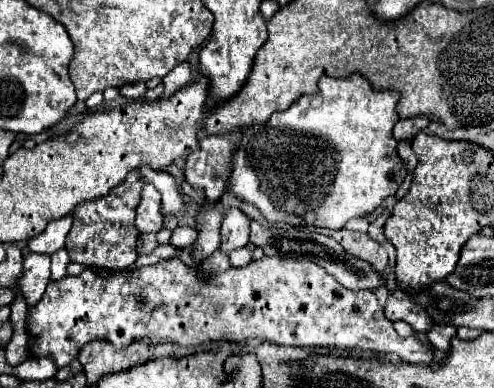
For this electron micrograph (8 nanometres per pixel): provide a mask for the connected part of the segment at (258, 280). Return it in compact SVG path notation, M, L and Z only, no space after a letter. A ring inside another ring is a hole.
M262 256L244 268L230 268L210 280L202 280L194 268L182 264L178 258L162 260L154 266L138 270L114 272L108 278L102 278L92 270L84 270L80 276L64 276L58 282L50 282L42 300L28 310L26 320L30 356L52 356L58 368L70 364L84 344L98 338L112 342L116 350L126 348L138 338L148 340L150 344L172 340L184 346L208 344L216 340L240 344L272 340L286 346L338 346L366 354L394 352L408 364L432 364L434 360L434 352L428 344L422 344L416 336L398 336L392 322L384 316L384 306L374 292L346 290L316 262L286 260L280 256Z

